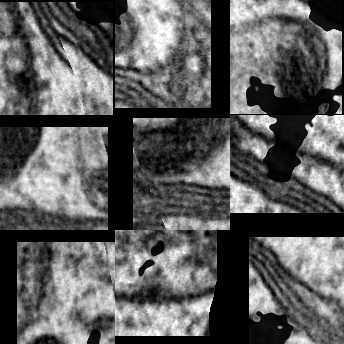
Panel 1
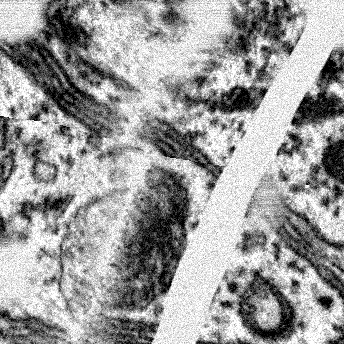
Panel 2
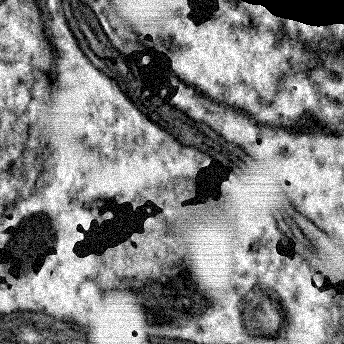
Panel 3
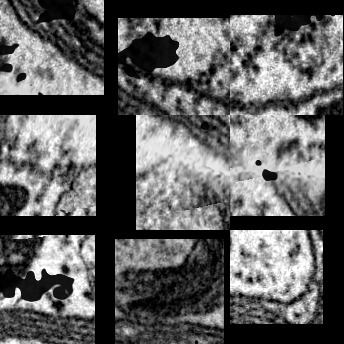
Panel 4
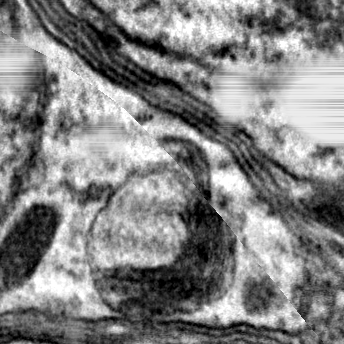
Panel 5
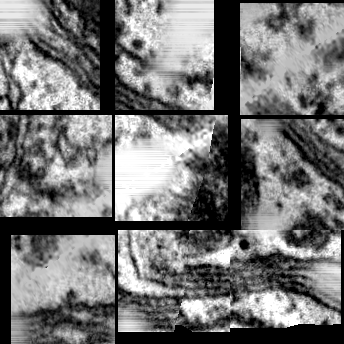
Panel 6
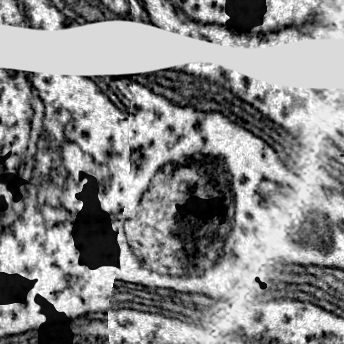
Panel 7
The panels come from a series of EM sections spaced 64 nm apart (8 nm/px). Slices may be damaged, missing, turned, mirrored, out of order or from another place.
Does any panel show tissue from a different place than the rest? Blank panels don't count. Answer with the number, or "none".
none

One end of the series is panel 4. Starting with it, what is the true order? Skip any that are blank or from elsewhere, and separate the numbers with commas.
4, 5, 1, 3, 2, 6, 7

